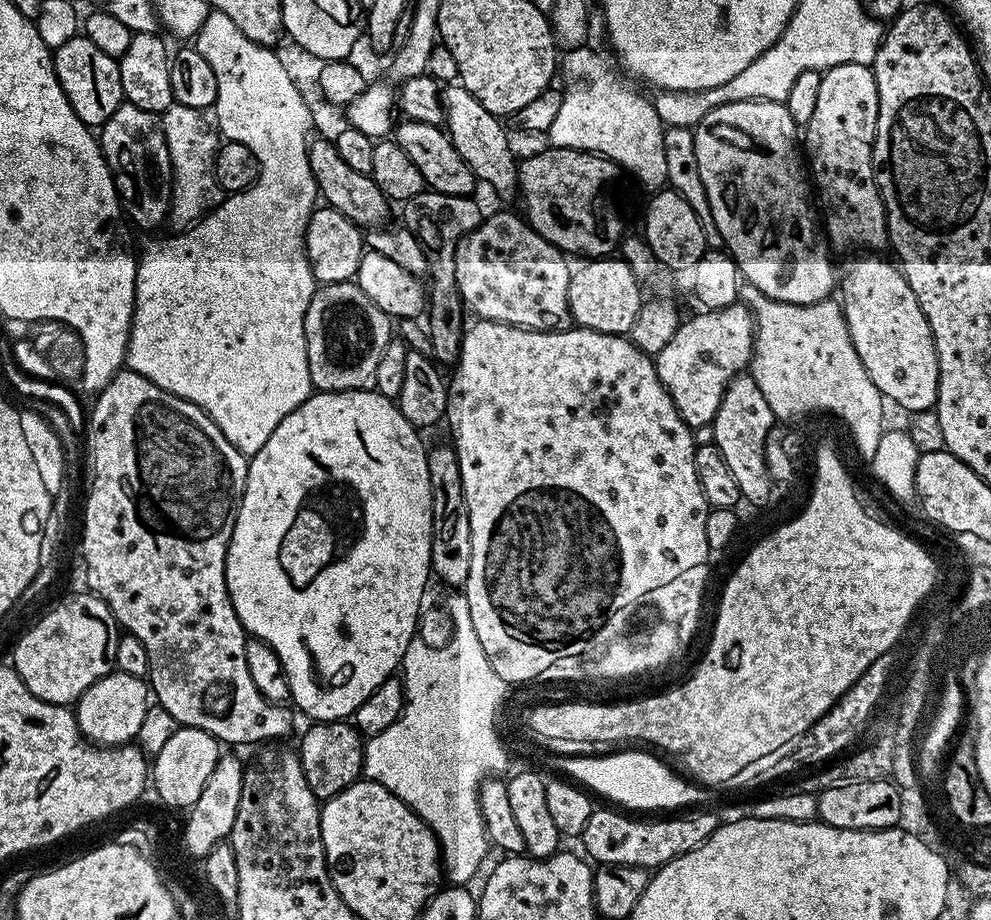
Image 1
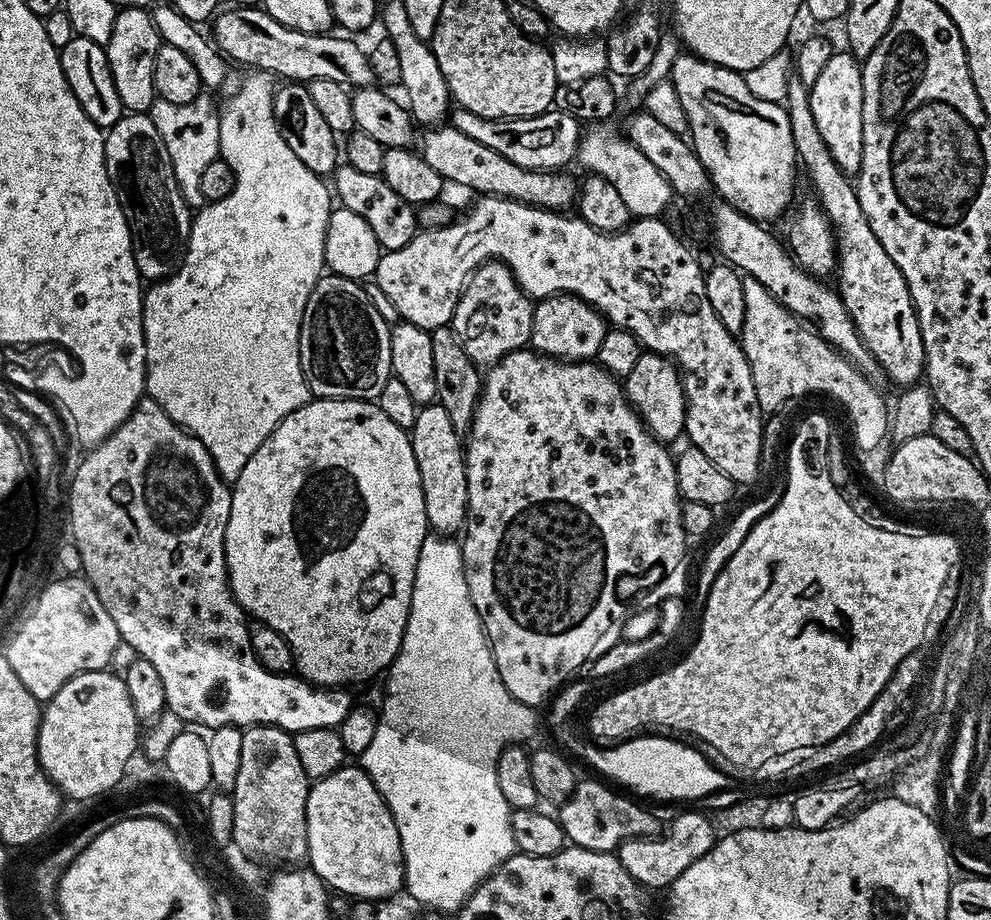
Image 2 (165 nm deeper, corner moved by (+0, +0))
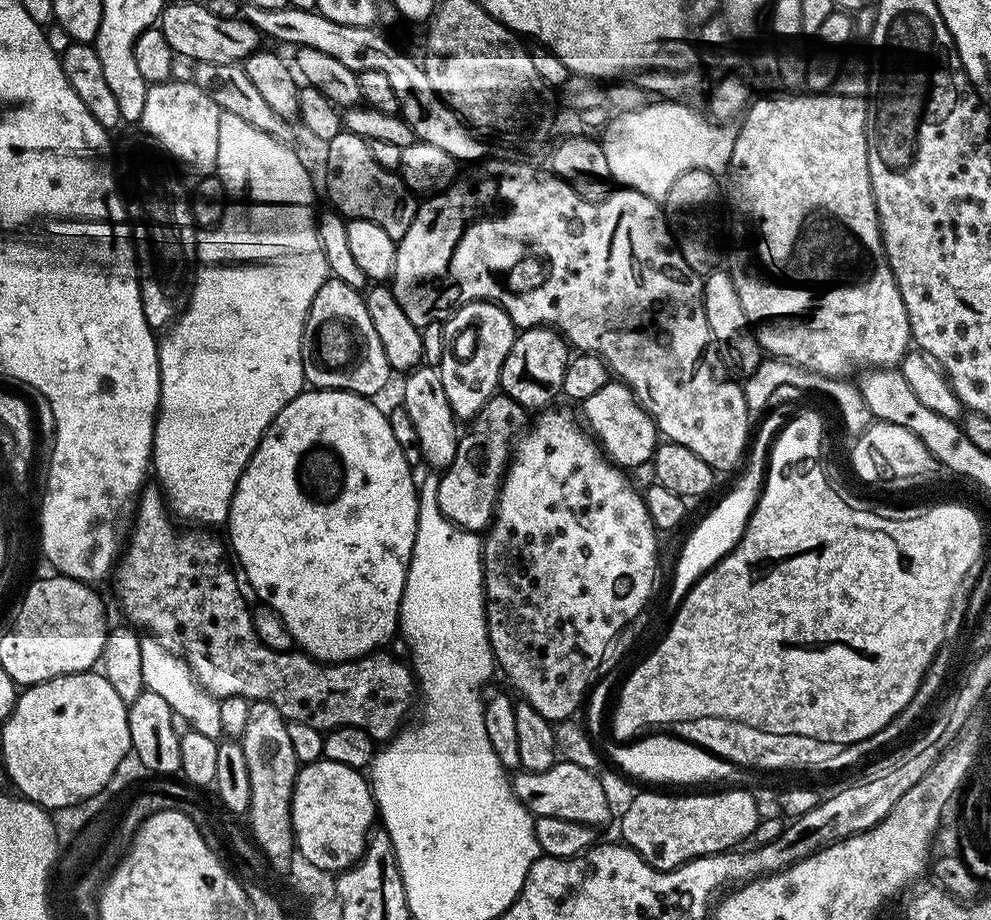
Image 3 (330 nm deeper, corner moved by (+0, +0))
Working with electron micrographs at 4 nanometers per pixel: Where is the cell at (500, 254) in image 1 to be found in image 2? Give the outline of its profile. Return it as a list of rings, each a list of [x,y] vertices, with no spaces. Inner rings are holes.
[[[485,262],[469,276],[450,327],[473,364],[491,366],[531,341],[533,307],[533,297],[520,288],[511,268],[499,262]]]

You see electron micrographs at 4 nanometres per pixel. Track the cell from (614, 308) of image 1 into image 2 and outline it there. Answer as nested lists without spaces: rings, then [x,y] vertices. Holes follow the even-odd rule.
[[[560,292],[556,296],[545,296],[535,301],[530,344],[541,356],[588,362],[598,354],[598,346],[602,346],[602,338],[606,338],[609,327],[607,319],[598,309],[569,292]]]

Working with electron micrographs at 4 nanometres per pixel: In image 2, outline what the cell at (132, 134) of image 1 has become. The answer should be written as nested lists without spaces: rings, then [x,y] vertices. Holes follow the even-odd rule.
[[[130,112],[114,122],[104,138],[104,161],[132,231],[136,268],[145,281],[165,280],[175,274],[184,258],[193,213],[180,193],[166,142],[162,142],[162,134],[158,134],[158,126],[154,126],[151,115]]]

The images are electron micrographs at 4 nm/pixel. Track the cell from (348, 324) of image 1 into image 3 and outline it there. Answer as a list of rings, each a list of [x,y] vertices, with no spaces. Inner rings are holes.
[[[328,279],[318,294],[314,294],[308,320],[304,323],[303,353],[304,378],[313,389],[333,388],[376,398],[388,384],[390,369],[386,350],[382,350],[382,342],[378,342],[364,296],[341,280]]]

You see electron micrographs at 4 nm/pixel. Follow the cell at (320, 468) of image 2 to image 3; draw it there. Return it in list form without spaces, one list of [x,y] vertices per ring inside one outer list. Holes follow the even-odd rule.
[[[321,388],[321,389],[319,389],[319,390],[305,390],[305,391],[303,391],[303,392],[301,392],[301,394],[300,394],[300,396],[299,396],[299,397],[298,397],[298,398],[294,398],[294,402],[290,402],[290,403],[289,403],[289,404],[287,404],[287,405],[286,405],[286,406],[285,406],[285,407],[284,407],[284,409],[282,409],[282,410],[281,410],[281,412],[280,412],[280,413],[279,413],[279,414],[278,414],[278,418],[274,418],[274,422],[270,422],[270,426],[269,426],[269,427],[268,427],[268,429],[266,429],[266,431],[264,431],[264,437],[263,437],[263,438],[262,438],[262,442],[261,442],[261,443],[260,443],[260,444],[259,444],[259,445],[258,445],[258,446],[257,446],[257,447],[256,447],[256,449],[255,449],[255,450],[254,450],[254,454],[253,454],[253,455],[252,455],[252,457],[251,457],[251,458],[250,458],[250,462],[249,462],[249,463],[248,463],[248,465],[247,465],[247,466],[246,466],[246,470],[245,470],[245,471],[244,471],[244,473],[243,473],[243,474],[242,474],[242,478],[241,478],[241,479],[240,479],[240,481],[238,481],[238,482],[237,482],[237,484],[236,484],[236,492],[235,492],[235,493],[234,493],[234,495],[233,495],[233,496],[232,496],[232,510],[231,510],[231,512],[229,512],[229,513],[228,513],[228,518],[227,518],[227,521],[226,521],[226,529],[227,529],[227,528],[228,528],[228,532],[229,532],[229,534],[230,534],[230,535],[232,535],[232,548],[233,548],[233,550],[234,550],[234,551],[236,551],[236,560],[237,560],[237,561],[236,561],[236,560],[235,560],[235,563],[236,563],[236,564],[237,564],[237,565],[238,565],[238,568],[239,568],[239,564],[238,564],[238,563],[240,563],[240,568],[241,568],[241,569],[240,569],[240,568],[239,568],[239,571],[240,571],[240,572],[241,572],[241,573],[242,573],[242,576],[243,576],[243,572],[242,572],[242,571],[244,571],[244,576],[245,576],[245,578],[246,578],[246,579],[248,579],[248,584],[249,584],[249,586],[250,586],[250,587],[252,587],[252,588],[253,588],[253,590],[254,590],[254,591],[256,591],[256,596],[257,596],[257,597],[256,597],[256,598],[255,598],[255,599],[256,599],[256,600],[257,600],[257,601],[259,601],[259,603],[261,603],[261,604],[269,604],[269,605],[270,605],[270,606],[271,606],[271,608],[273,608],[273,609],[274,609],[274,610],[275,610],[275,612],[276,612],[276,613],[278,613],[278,615],[280,615],[280,617],[281,617],[281,618],[282,618],[282,622],[283,622],[283,623],[284,623],[284,625],[285,625],[285,626],[286,626],[286,630],[290,630],[290,634],[291,634],[291,635],[292,635],[292,639],[293,639],[293,641],[295,641],[295,643],[296,643],[296,644],[297,644],[297,645],[299,645],[299,647],[300,647],[300,648],[301,648],[301,649],[303,649],[303,651],[304,651],[304,652],[305,652],[305,653],[307,653],[307,655],[309,655],[309,656],[311,656],[311,657],[312,657],[312,659],[313,659],[313,660],[319,660],[319,661],[321,661],[321,662],[323,662],[323,663],[325,663],[325,664],[345,664],[345,663],[346,663],[346,662],[347,662],[347,660],[358,660],[358,659],[360,659],[360,657],[362,657],[362,656],[366,656],[366,655],[369,655],[369,654],[371,654],[371,653],[373,653],[373,652],[375,652],[375,651],[377,651],[377,650],[380,650],[380,649],[383,649],[383,648],[384,648],[384,647],[385,647],[385,645],[384,645],[384,643],[386,643],[386,642],[387,642],[387,640],[388,640],[388,639],[390,639],[390,638],[391,638],[391,636],[392,636],[392,635],[394,635],[394,634],[395,634],[395,635],[397,635],[397,632],[398,632],[398,629],[399,629],[399,627],[400,627],[400,603],[401,603],[401,602],[402,602],[402,594],[403,594],[403,593],[404,593],[404,587],[405,587],[405,586],[406,586],[406,574],[407,574],[407,573],[408,573],[408,567],[409,567],[409,566],[410,566],[410,562],[411,562],[411,561],[412,561],[412,551],[413,551],[413,550],[414,550],[414,538],[415,538],[415,537],[416,537],[416,523],[417,523],[417,522],[418,522],[418,510],[419,510],[419,509],[420,509],[420,501],[419,501],[419,499],[418,499],[418,484],[417,484],[417,481],[415,481],[415,482],[414,482],[414,481],[412,481],[412,468],[413,468],[413,465],[412,465],[412,464],[411,464],[411,463],[410,463],[410,461],[409,461],[409,459],[408,459],[408,457],[407,457],[407,455],[406,455],[406,453],[405,453],[405,451],[404,451],[404,448],[403,448],[403,447],[402,447],[402,446],[398,446],[398,442],[397,442],[397,441],[396,441],[396,440],[395,440],[395,438],[394,438],[394,430],[390,430],[390,422],[389,422],[389,421],[388,421],[388,417],[387,417],[387,415],[386,415],[386,412],[385,412],[385,409],[383,409],[383,410],[382,410],[382,409],[380,409],[380,408],[379,408],[379,406],[378,406],[378,405],[376,405],[376,403],[377,403],[377,401],[376,401],[376,400],[375,400],[375,399],[372,399],[372,398],[369,398],[369,397],[366,397],[366,396],[359,396],[359,395],[358,395],[358,394],[354,394],[354,393],[353,393],[353,392],[343,392],[343,391],[342,391],[342,390],[334,390],[334,389],[333,389],[333,388]]]

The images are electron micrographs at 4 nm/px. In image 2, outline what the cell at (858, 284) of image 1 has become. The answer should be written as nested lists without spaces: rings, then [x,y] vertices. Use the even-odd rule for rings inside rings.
[[[789,79],[786,107],[799,163],[803,171],[804,168],[808,171],[816,187],[818,207],[831,224],[836,237],[838,267],[834,276],[840,279],[840,297],[866,350],[874,354],[881,373],[899,386],[911,386],[925,375],[924,347],[906,278],[902,278],[902,270],[894,266],[894,258],[882,250],[882,242],[878,242],[874,230],[870,230],[853,181],[841,170],[838,162],[834,162],[826,142],[822,142],[822,134],[818,134],[818,125],[814,123],[814,113],[810,111],[808,89],[809,85],[802,81]]]

